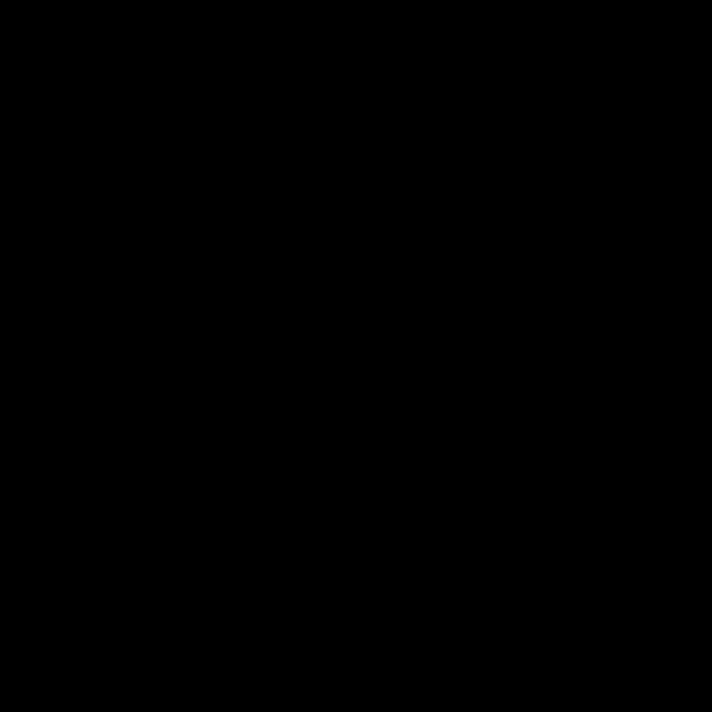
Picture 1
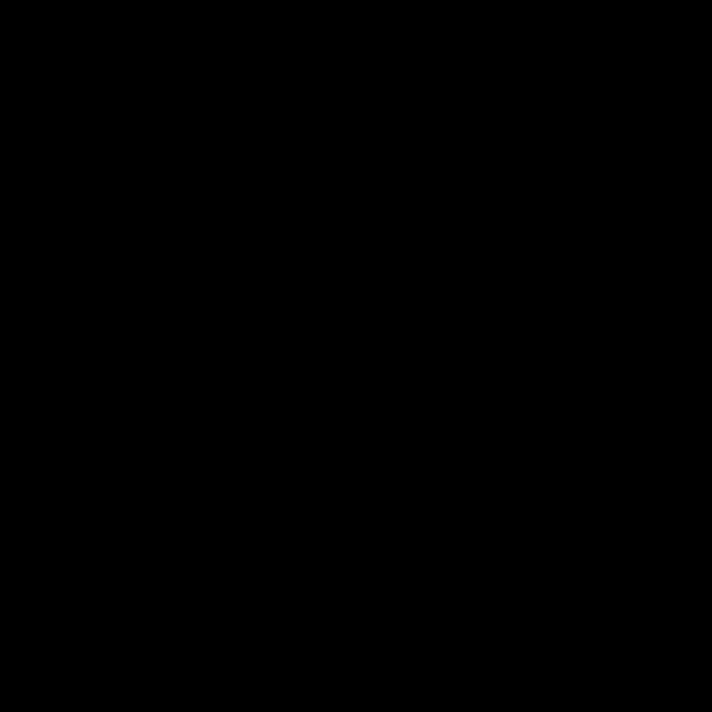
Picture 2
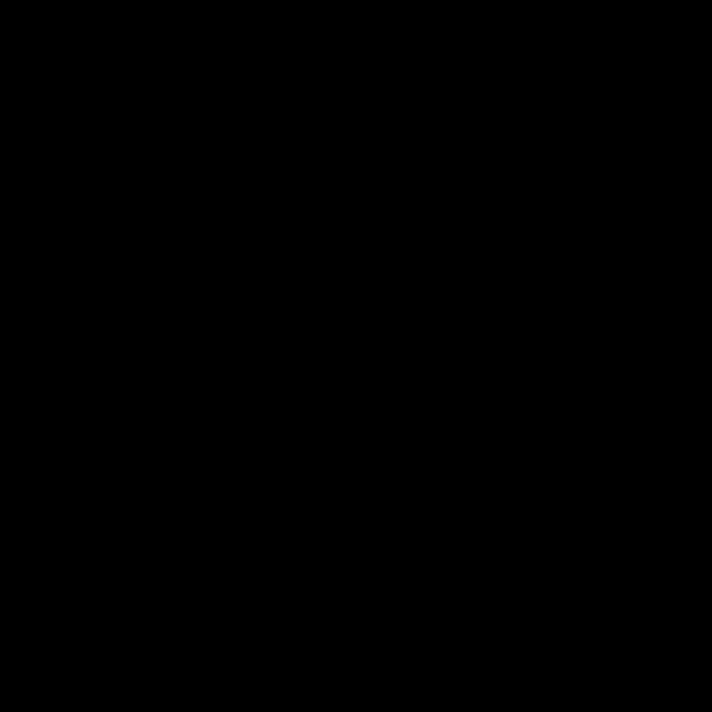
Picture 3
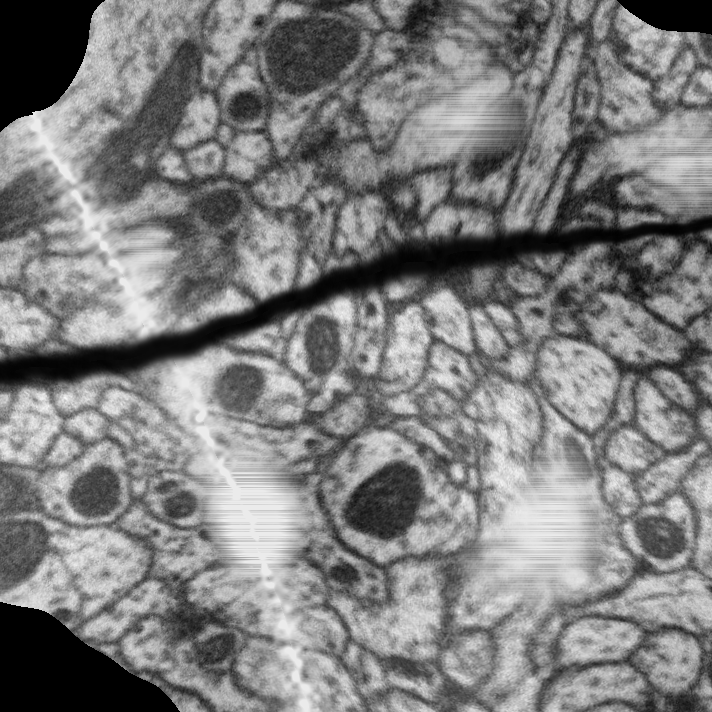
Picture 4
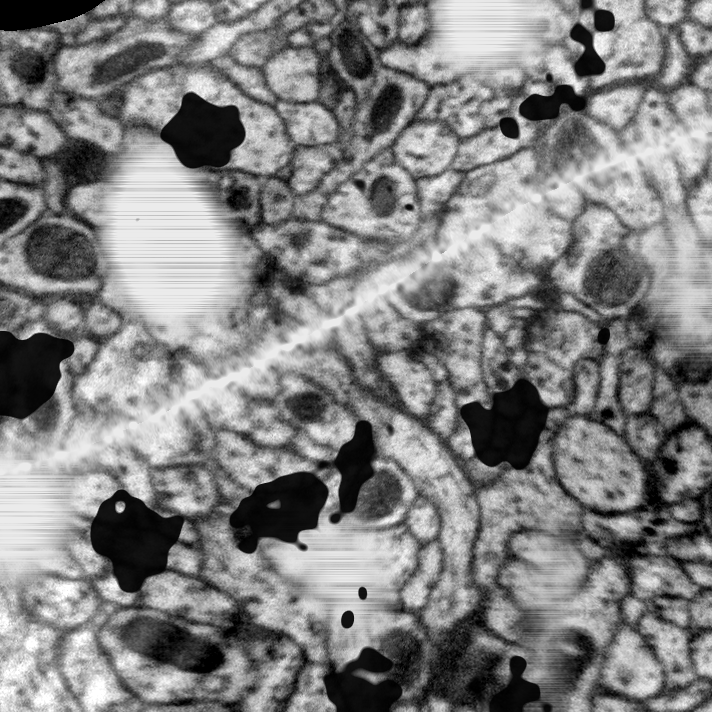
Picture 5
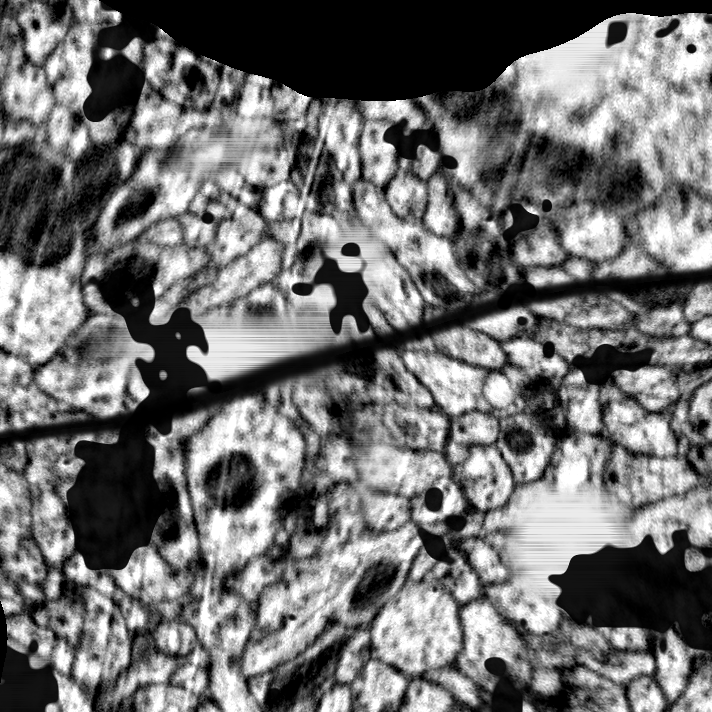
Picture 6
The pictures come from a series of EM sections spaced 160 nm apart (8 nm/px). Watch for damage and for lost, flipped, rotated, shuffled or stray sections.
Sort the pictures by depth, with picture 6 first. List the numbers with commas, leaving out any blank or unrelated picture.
6, 4, 5

